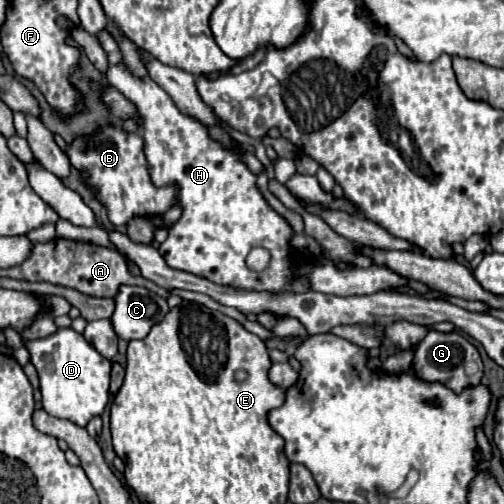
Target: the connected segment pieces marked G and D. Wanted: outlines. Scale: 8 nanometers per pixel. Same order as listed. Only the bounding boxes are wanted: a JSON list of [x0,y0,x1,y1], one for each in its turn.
[[413,329,483,393],[27,329,111,427]]

